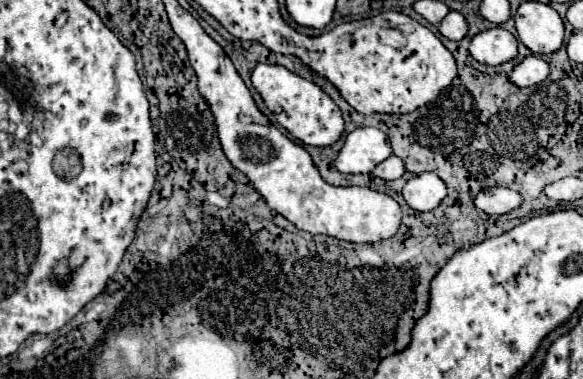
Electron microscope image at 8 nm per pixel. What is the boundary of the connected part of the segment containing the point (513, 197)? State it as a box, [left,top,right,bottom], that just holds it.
[475,187,523,215]

